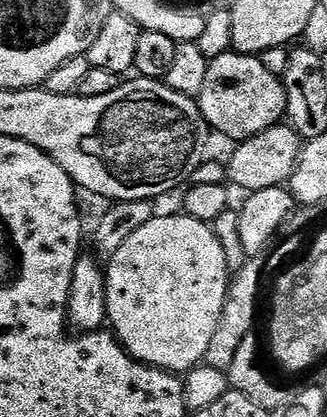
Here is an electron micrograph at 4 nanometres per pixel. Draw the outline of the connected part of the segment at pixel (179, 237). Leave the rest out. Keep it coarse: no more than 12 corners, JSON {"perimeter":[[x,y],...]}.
{"perimeter":[[156,214],[107,263],[135,360],[203,361],[228,297],[212,224]]}

